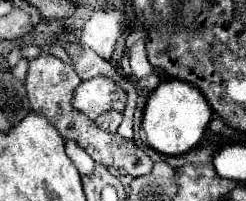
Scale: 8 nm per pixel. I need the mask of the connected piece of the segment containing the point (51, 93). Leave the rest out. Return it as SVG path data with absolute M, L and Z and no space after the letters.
M42 53L36 59L30 59L28 65L28 73L26 73L26 81L24 81L24 89L26 89L26 97L30 101L30 109L36 113L42 113L50 125L54 125L58 129L58 133L66 139L76 141L94 161L112 167L112 169L124 169L128 175L132 177L140 177L140 175L148 175L152 171L154 161L140 149L134 145L134 141L124 141L120 135L112 135L108 131L102 131L94 125L94 121L90 121L84 113L78 113L72 107L72 95L74 89L78 87L80 77L76 75L74 67L60 61L54 55Z

